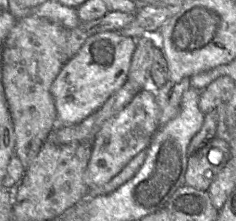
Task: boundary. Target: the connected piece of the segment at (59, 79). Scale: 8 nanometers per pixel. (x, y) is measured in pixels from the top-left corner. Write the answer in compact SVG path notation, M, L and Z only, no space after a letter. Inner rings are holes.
M105 31L88 38L77 54L69 59L51 85L57 125L83 121L100 109L128 80L136 39L118 31Z

